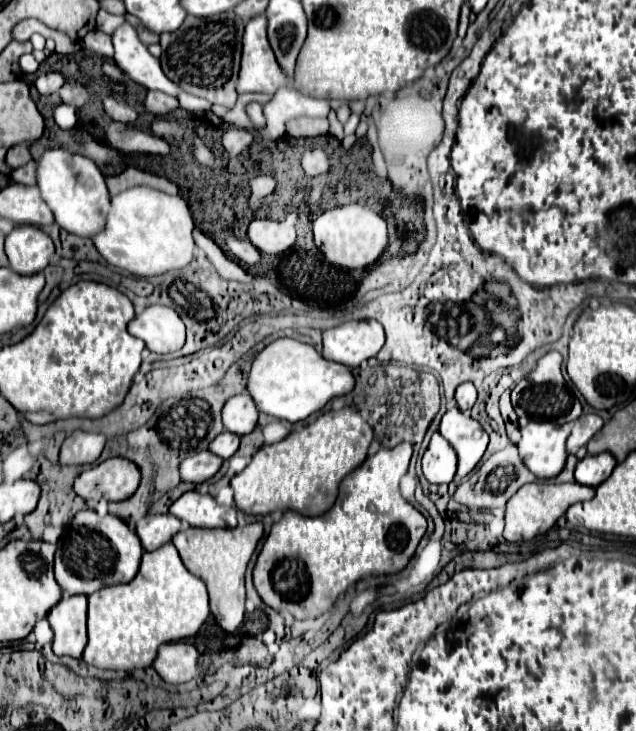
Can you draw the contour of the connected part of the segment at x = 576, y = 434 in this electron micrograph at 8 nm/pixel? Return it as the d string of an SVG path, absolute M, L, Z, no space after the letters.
M590 413L590 415L580 415L580 419L576 419L574 427L572 427L572 433L566 441L566 449L570 453L576 453L582 445L586 445L594 433L598 433L602 429L604 421L596 415L596 413Z

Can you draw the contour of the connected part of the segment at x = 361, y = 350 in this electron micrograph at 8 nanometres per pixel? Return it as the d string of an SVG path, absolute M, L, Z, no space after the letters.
M348 321L324 331L324 359L358 367L362 361L376 357L384 345L384 329L378 321Z

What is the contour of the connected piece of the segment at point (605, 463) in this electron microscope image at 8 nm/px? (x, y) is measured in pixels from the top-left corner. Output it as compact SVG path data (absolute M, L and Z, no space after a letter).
M600 453L600 455L586 455L582 461L576 465L576 481L582 485L596 487L604 479L610 477L612 469L616 467L616 459L610 453Z

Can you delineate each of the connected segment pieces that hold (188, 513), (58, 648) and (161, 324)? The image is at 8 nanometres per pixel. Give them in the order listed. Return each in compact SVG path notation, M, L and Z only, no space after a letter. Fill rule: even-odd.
M198 491L184 493L172 503L170 513L182 521L188 521L192 527L226 529L238 525L234 507L218 505L212 495L202 495Z
M86 595L60 599L48 611L48 623L54 631L54 653L80 659L86 647Z
M150 305L128 325L128 333L140 337L154 353L174 353L184 345L184 323L180 315L164 305Z

